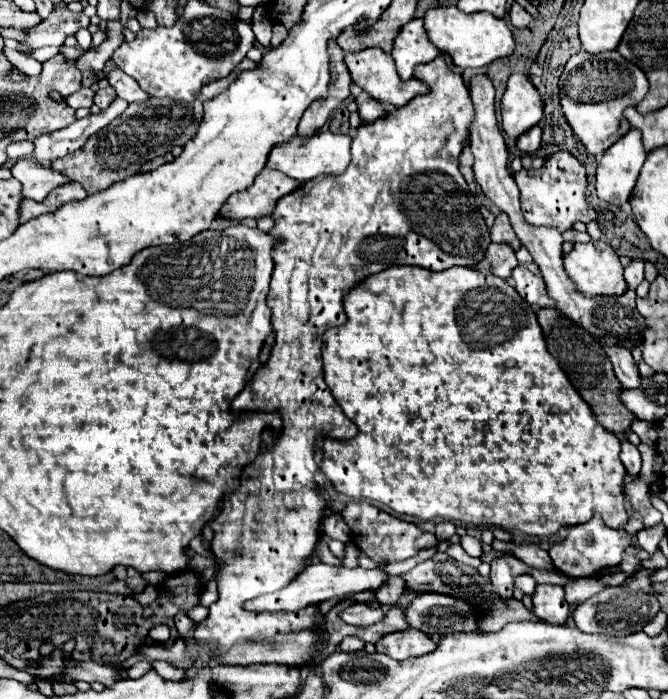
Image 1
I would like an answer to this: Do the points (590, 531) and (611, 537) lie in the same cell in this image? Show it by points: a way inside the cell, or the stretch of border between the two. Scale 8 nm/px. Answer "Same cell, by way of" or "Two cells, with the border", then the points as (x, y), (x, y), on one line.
Same cell, by way of (599, 533)

